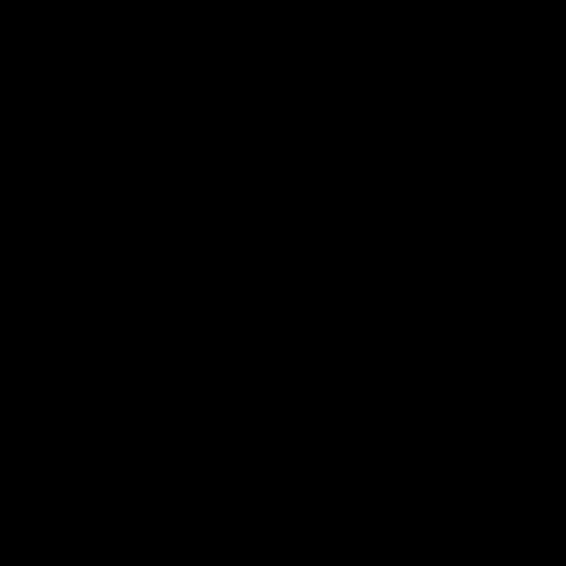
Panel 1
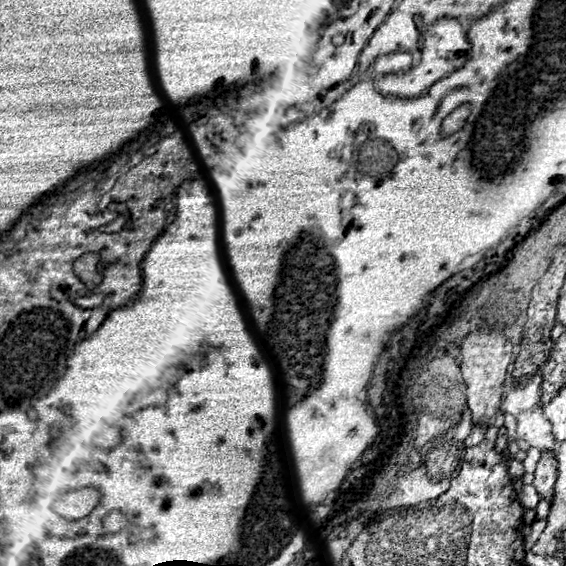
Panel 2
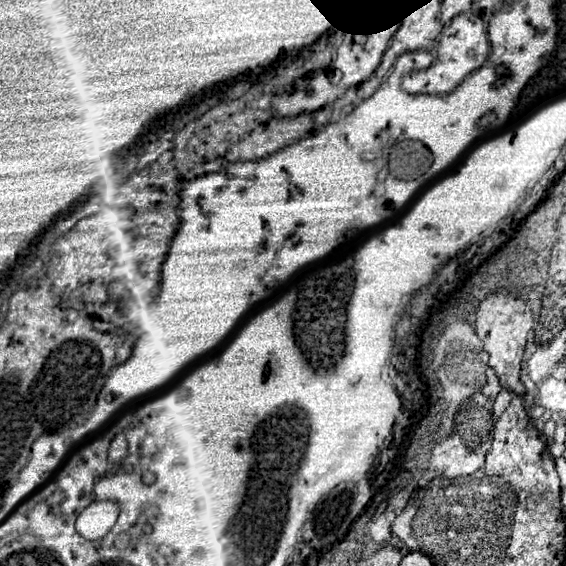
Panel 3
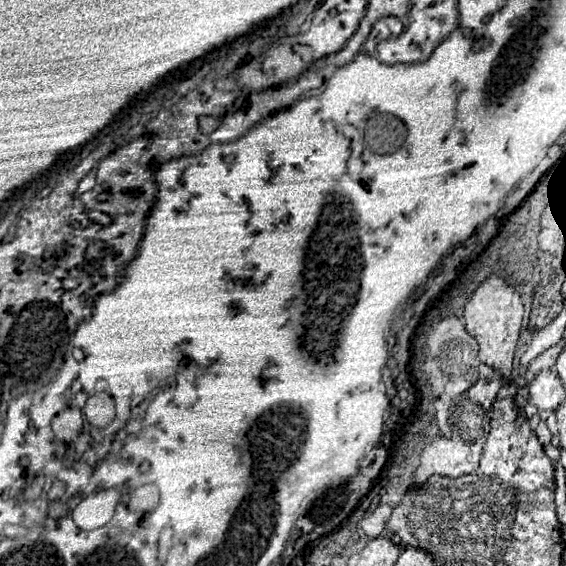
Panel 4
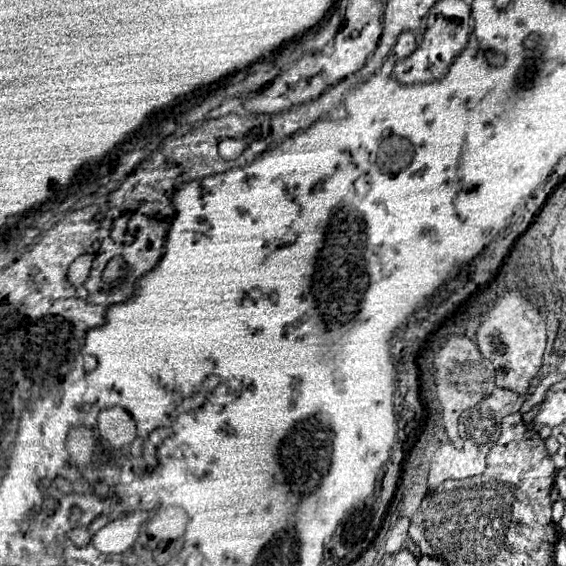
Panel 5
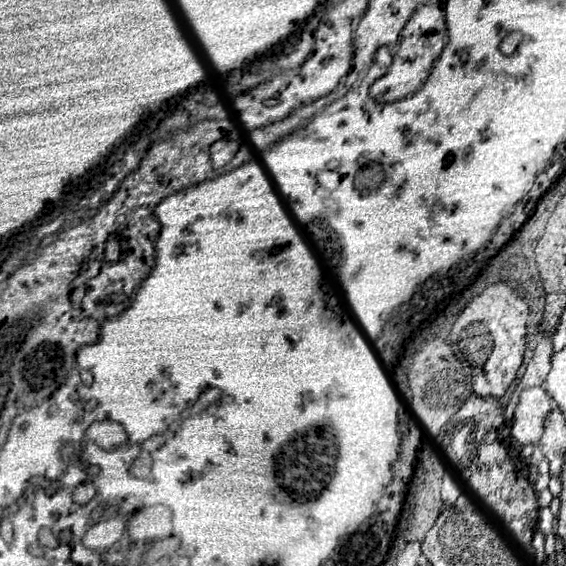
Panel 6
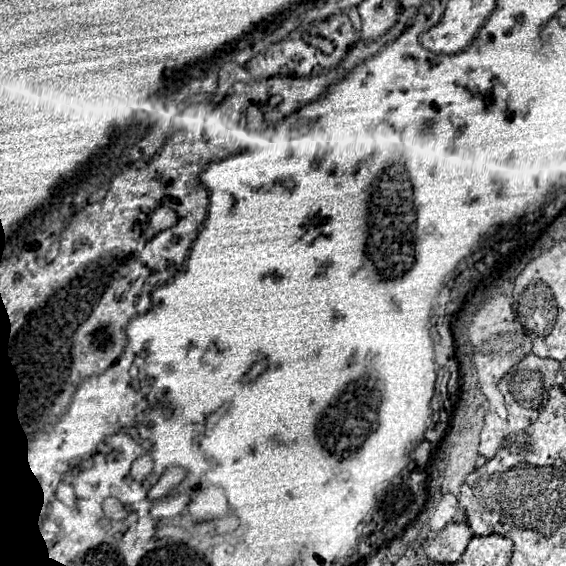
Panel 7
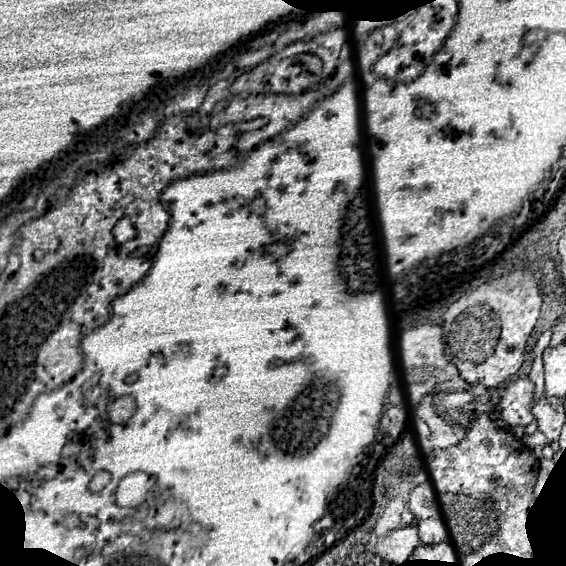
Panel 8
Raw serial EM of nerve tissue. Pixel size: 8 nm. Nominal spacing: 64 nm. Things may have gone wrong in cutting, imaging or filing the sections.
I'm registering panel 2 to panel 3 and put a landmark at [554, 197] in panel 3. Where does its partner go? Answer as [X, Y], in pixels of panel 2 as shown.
[541, 227]

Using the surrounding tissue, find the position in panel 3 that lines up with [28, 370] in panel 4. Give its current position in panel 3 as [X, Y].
[58, 409]

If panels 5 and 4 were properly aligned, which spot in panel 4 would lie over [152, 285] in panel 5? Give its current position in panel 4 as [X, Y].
[133, 269]

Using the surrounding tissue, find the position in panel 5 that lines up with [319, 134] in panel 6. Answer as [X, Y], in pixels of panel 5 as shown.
[348, 111]

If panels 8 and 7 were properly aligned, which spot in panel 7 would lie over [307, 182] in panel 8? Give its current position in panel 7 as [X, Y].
[334, 158]

